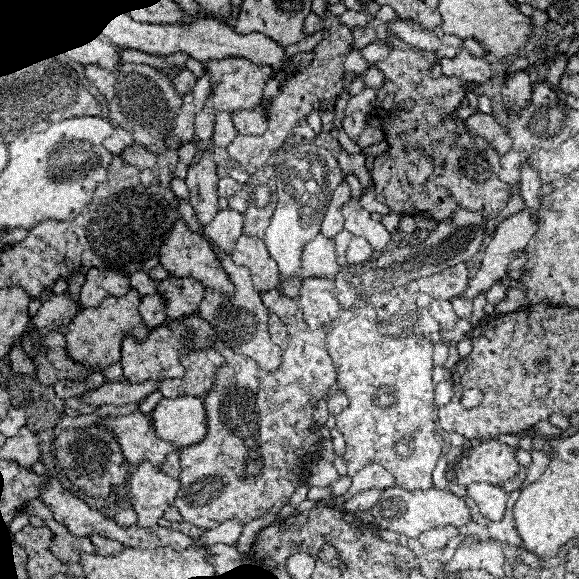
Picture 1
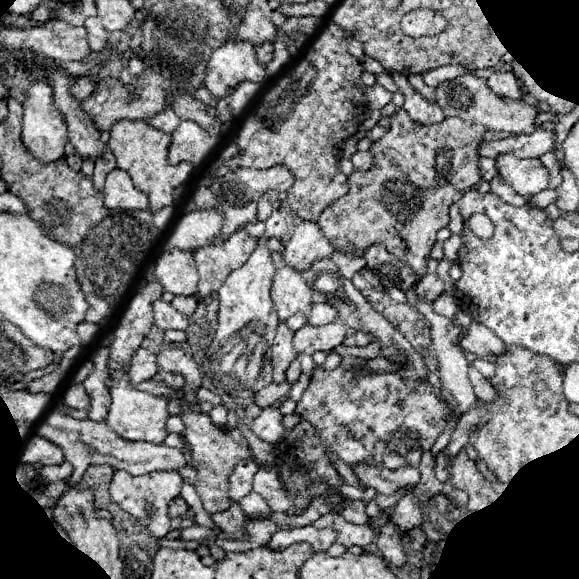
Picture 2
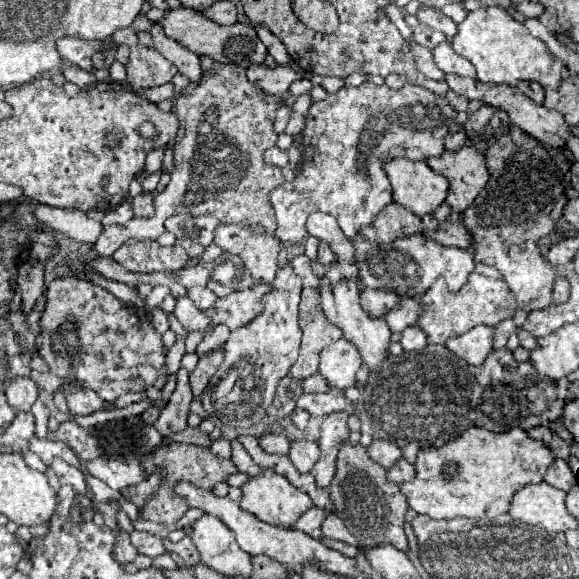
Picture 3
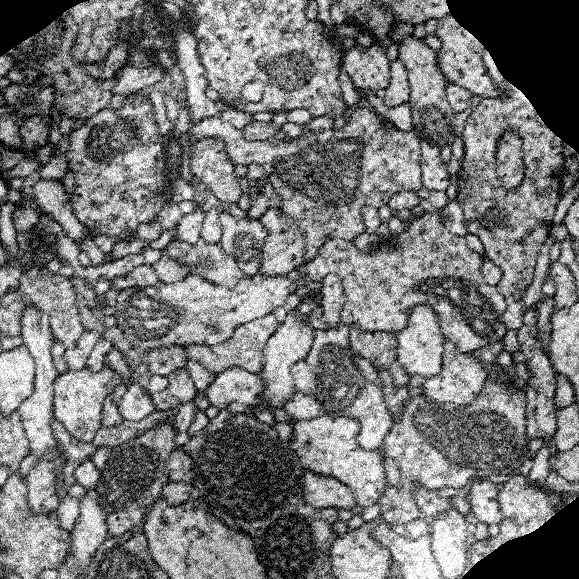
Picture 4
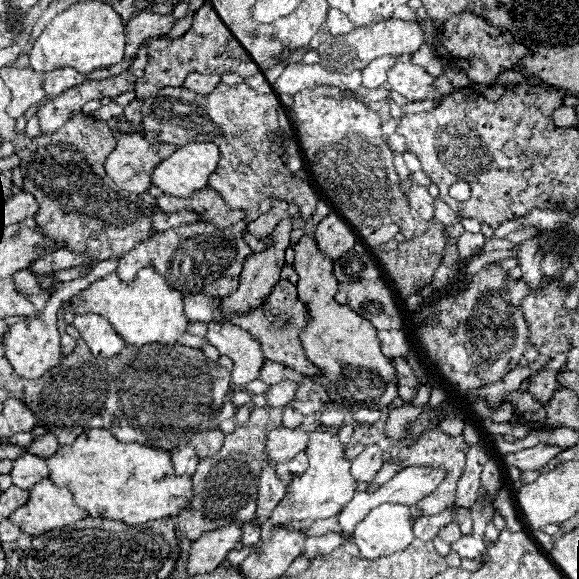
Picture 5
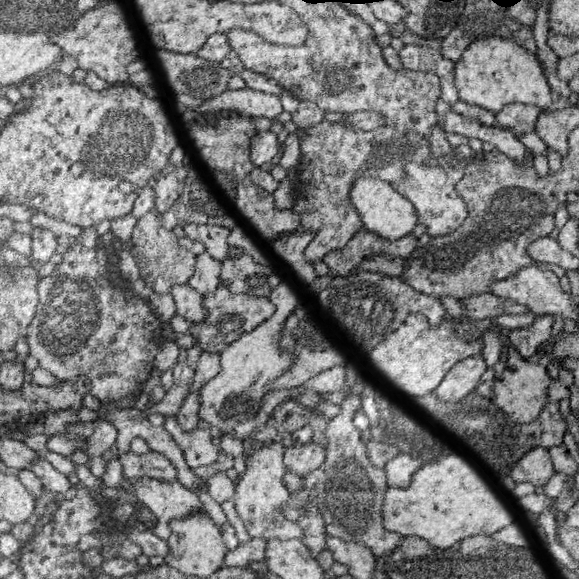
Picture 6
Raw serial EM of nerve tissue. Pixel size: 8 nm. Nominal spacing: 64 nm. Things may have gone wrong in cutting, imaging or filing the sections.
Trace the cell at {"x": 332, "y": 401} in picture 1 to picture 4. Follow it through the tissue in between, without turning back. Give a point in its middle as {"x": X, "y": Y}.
{"x": 370, "y": 218}

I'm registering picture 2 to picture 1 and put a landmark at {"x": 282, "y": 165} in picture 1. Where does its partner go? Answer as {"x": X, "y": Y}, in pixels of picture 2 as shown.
{"x": 212, "y": 362}

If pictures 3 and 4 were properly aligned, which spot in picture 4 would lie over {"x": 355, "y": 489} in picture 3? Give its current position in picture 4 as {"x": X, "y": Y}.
{"x": 133, "y": 468}

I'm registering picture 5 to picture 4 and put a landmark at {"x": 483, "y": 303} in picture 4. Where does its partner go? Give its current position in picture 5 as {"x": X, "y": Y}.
{"x": 174, "y": 102}

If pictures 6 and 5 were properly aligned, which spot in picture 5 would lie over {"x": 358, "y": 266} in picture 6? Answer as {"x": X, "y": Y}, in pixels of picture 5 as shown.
{"x": 211, "y": 218}

